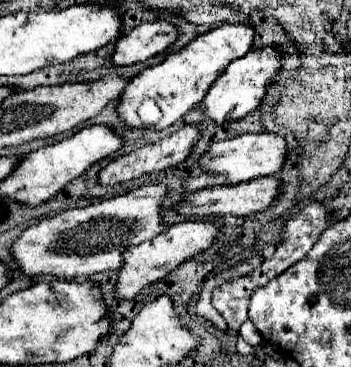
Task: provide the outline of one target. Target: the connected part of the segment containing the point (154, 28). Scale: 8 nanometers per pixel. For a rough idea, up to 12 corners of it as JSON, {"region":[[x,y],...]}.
{"region":[[166,19],[120,37],[112,61],[134,65],[164,53],[176,39]]}

